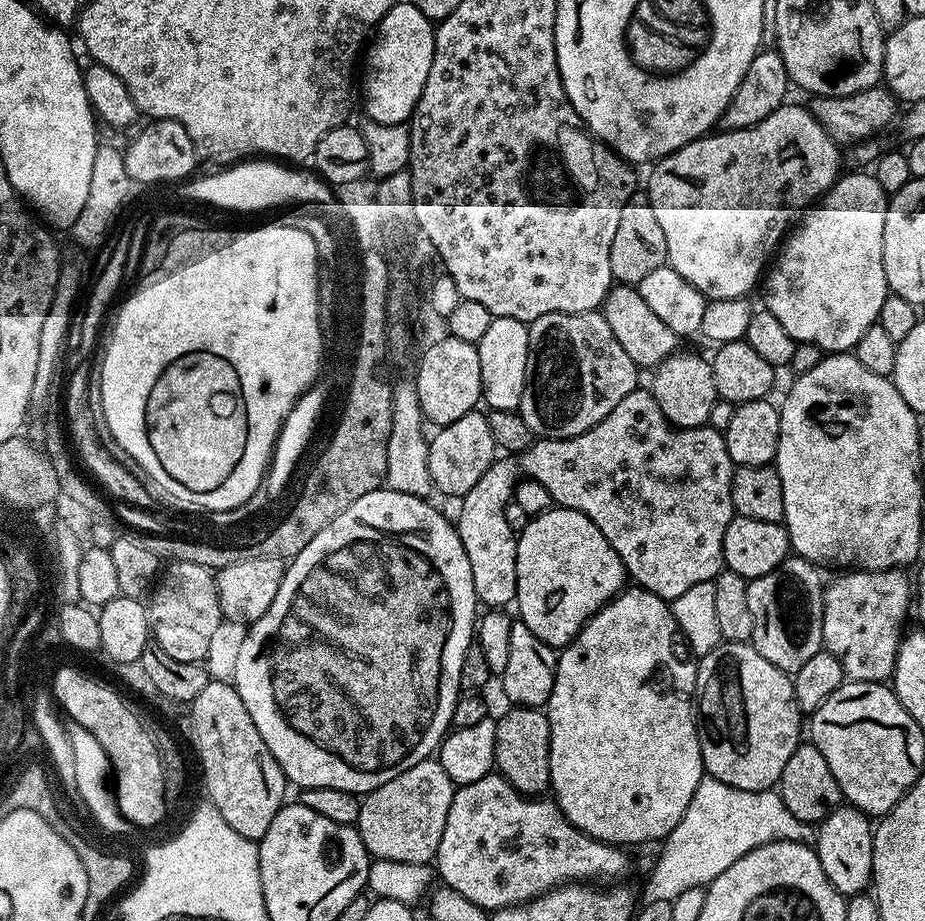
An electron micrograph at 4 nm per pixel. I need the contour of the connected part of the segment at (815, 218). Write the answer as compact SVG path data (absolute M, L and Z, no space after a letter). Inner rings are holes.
M852 170L849 176L841 175L822 199L803 213L804 225L800 232L793 231L783 241L774 267L762 284L763 307L782 322L786 334L790 334L797 344L818 346L824 354L844 354L855 349L858 338L879 321L882 302L886 302L890 294L886 270L882 266L882 230L886 226L889 197L875 175L868 173L867 176L864 172L867 171Z

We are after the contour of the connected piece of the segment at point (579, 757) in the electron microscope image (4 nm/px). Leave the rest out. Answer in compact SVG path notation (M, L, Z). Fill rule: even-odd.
M625 587L606 607L599 608L584 623L582 630L569 642L568 647L557 655L554 690L546 705L550 722L551 795L564 817L578 830L582 830L590 838L617 846L652 843L655 845L657 842L663 842L672 833L674 826L682 822L682 814L686 814L686 806L690 806L690 798L694 798L694 790L698 790L698 782L706 774L700 753L698 716L694 711L697 666L694 653L680 633L680 627L672 613L671 603L642 587L631 587Z

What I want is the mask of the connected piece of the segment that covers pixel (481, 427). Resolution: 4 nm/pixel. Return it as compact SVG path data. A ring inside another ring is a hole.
M474 410L456 422L443 425L437 432L429 441L427 458L433 489L454 497L464 497L496 459L498 449L490 434L488 417L483 411Z

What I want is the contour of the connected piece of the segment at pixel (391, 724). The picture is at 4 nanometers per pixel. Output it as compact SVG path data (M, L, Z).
M381 486L374 489L370 494L362 494L362 498L350 502L350 506L346 506L346 510L342 510L342 514L338 514L338 518L334 518L325 528L318 530L318 534L314 534L314 539L307 544L306 550L302 550L297 556L293 556L290 563L285 567L282 586L278 586L278 594L274 594L274 602L270 602L270 610L266 610L266 614L262 614L262 618L255 620L245 631L248 633L245 634L244 641L241 642L240 649L236 652L236 665L232 668L233 677L231 676L231 679L235 683L238 694L246 706L246 710L250 710L250 718L254 718L254 726L258 726L258 734L262 734L270 754L274 754L278 766L284 771L285 781L292 783L293 780L298 786L297 789L300 790L334 786L334 790L367 794L374 791L378 786L390 782L390 778L398 778L398 774L402 774L402 770L410 770L410 766L429 759L439 749L440 741L444 739L449 731L454 706L462 695L460 691L462 658L466 658L468 647L474 642L474 629L478 623L476 608L478 609L478 601L474 594L474 578L470 574L470 558L466 558L466 550L462 546L460 536L456 533L456 525L453 521L443 517L433 506L430 506L425 497L402 494L387 486Z

